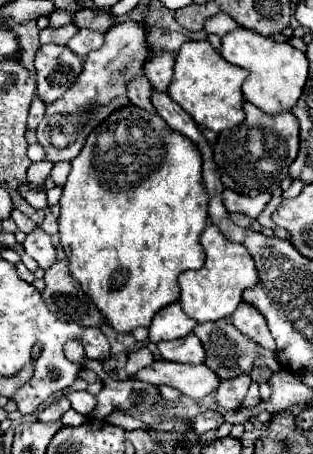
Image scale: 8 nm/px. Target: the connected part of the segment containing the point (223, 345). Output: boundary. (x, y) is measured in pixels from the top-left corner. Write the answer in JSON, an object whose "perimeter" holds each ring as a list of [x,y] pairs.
{"perimeter":[[[217,320],[217,322],[203,322],[203,324],[197,324],[193,334],[199,336],[199,340],[203,342],[205,346],[205,352],[207,352],[207,358],[205,358],[205,364],[221,378],[221,380],[229,380],[229,378],[235,378],[239,374],[249,374],[253,370],[253,362],[255,357],[262,356],[266,362],[266,365],[271,368],[273,373],[282,370],[280,362],[277,360],[275,352],[264,349],[259,346],[255,340],[249,340],[249,336],[245,336],[243,332],[239,332],[231,322],[227,320]]]}

